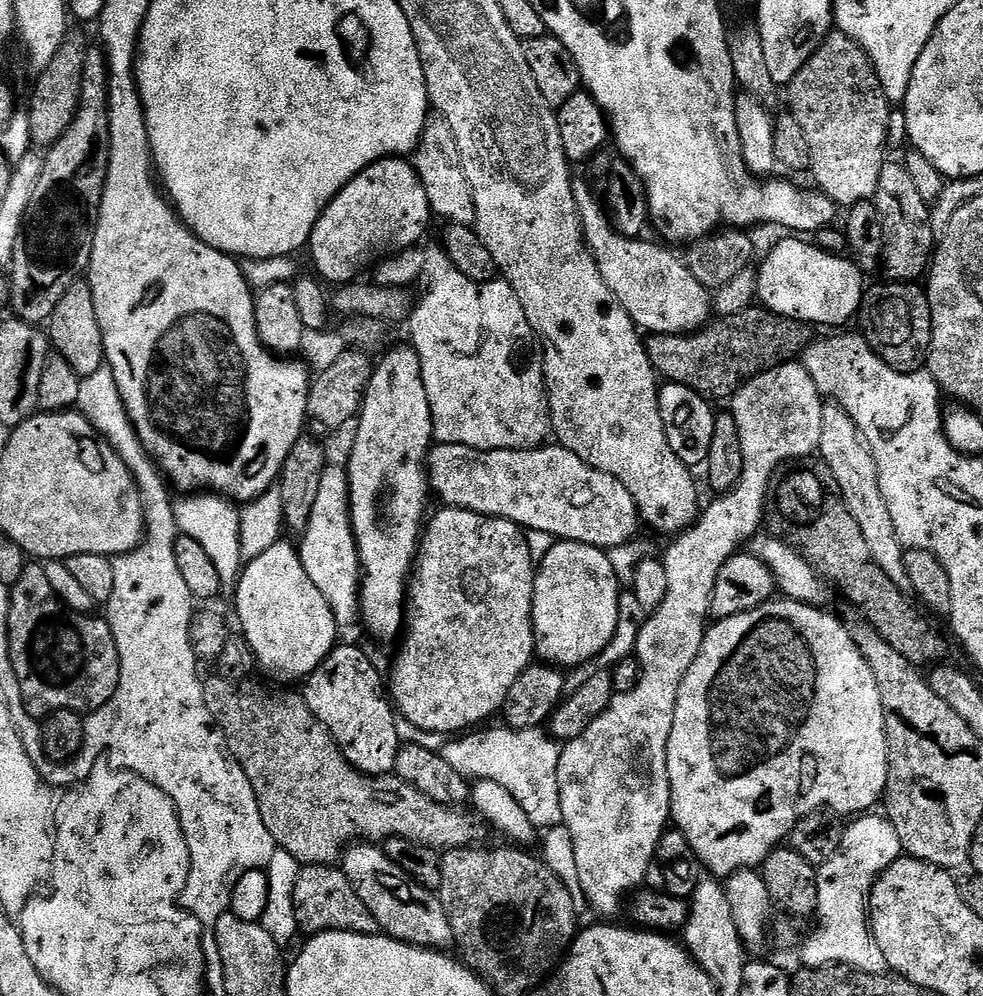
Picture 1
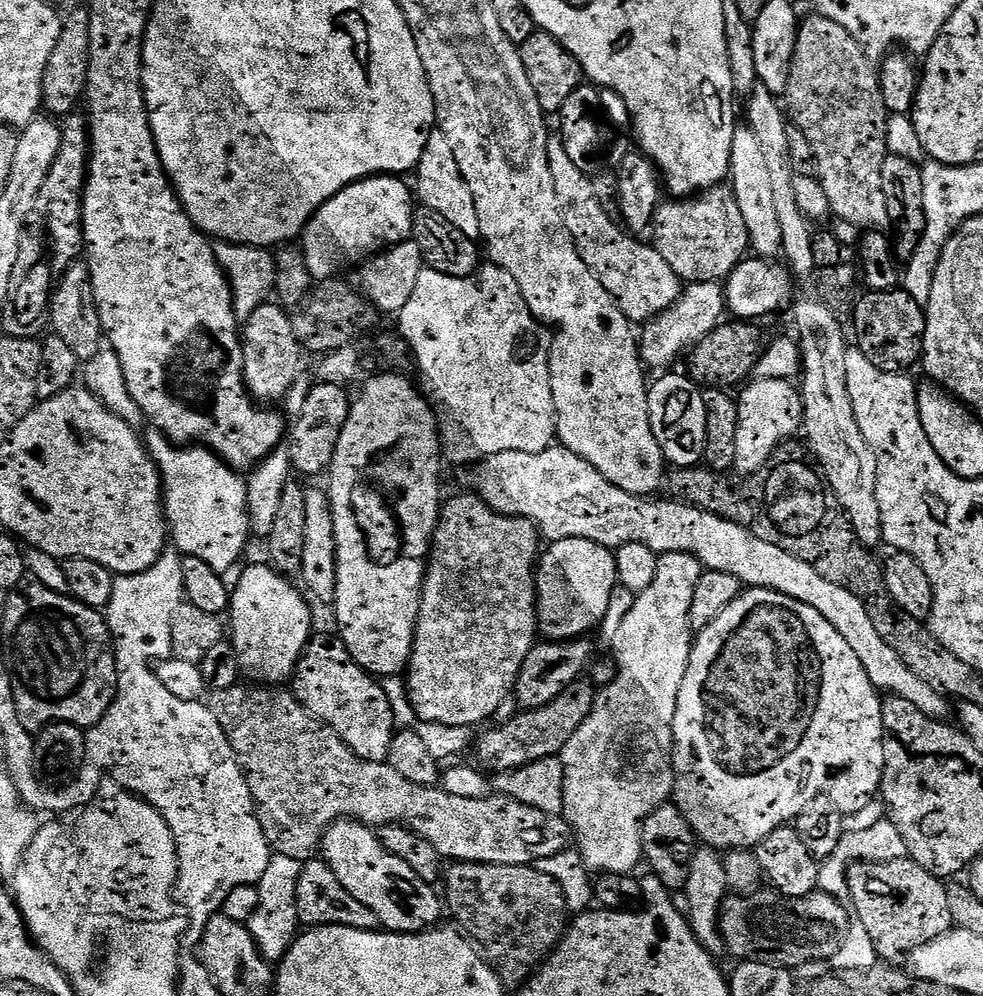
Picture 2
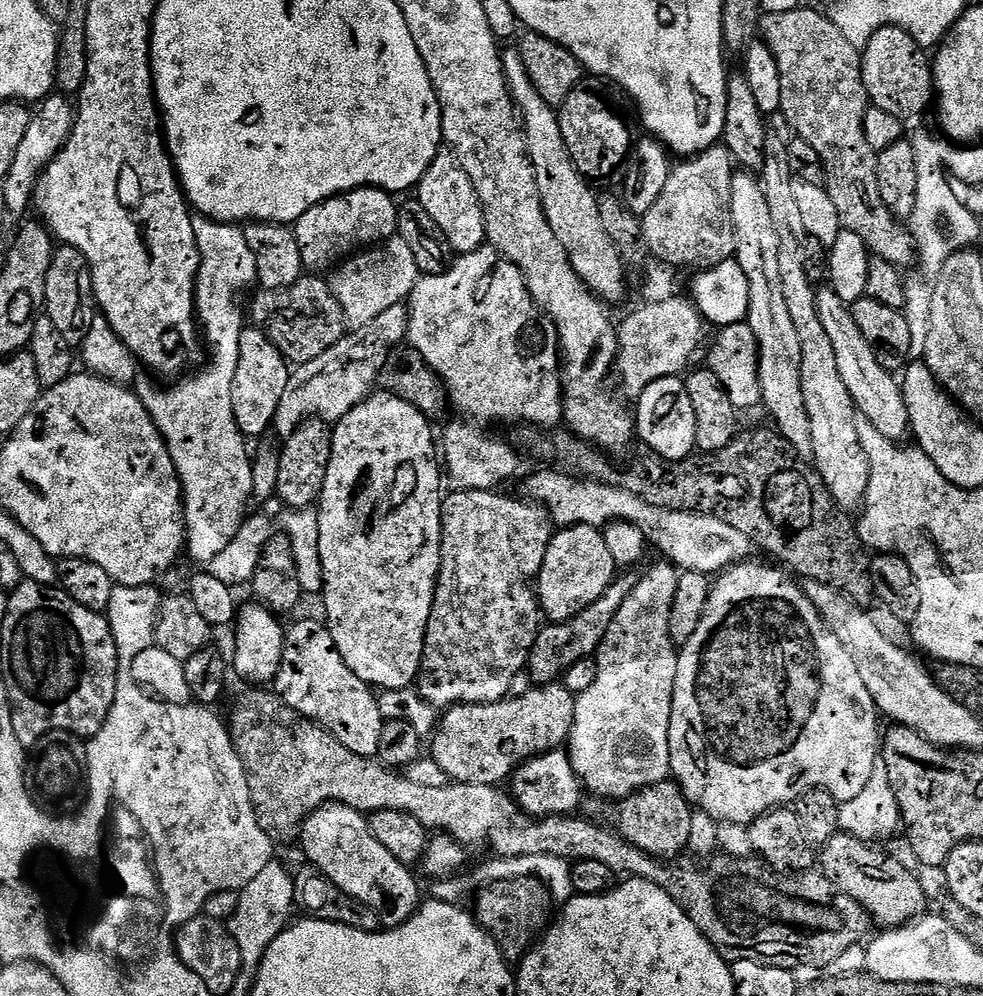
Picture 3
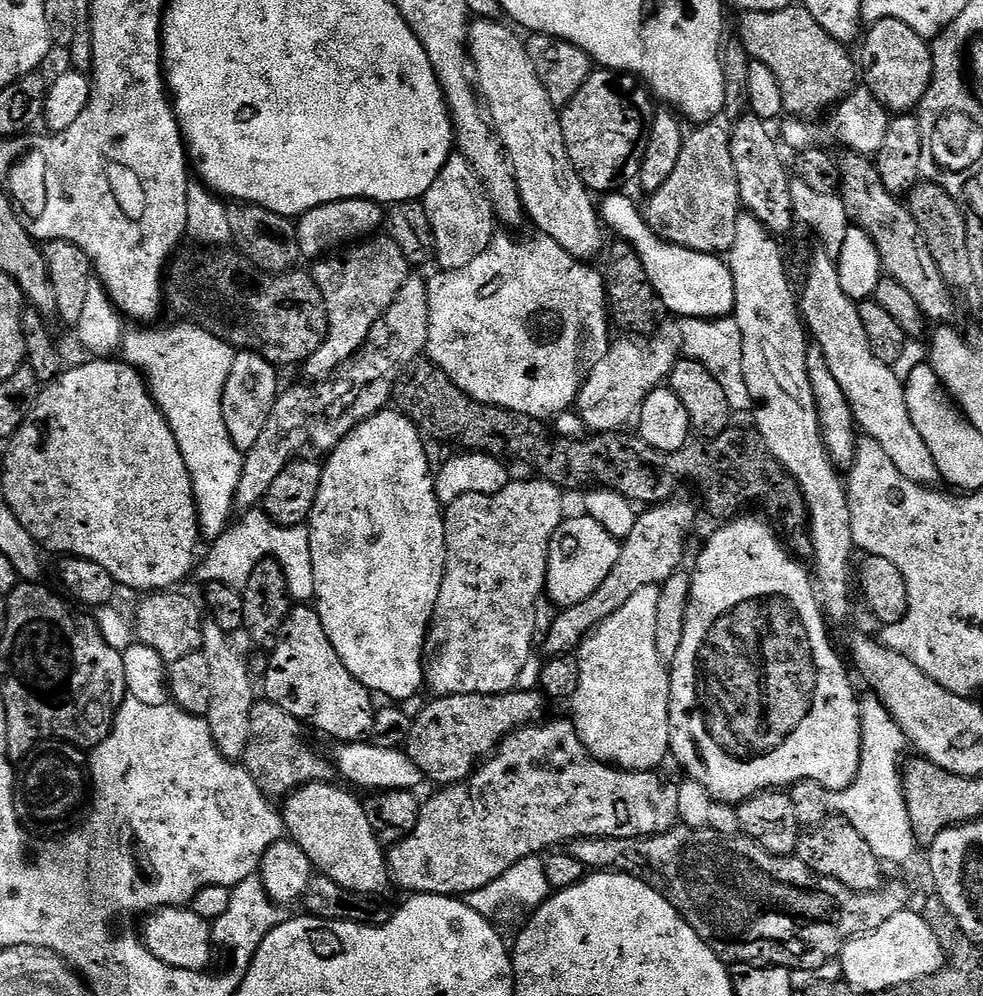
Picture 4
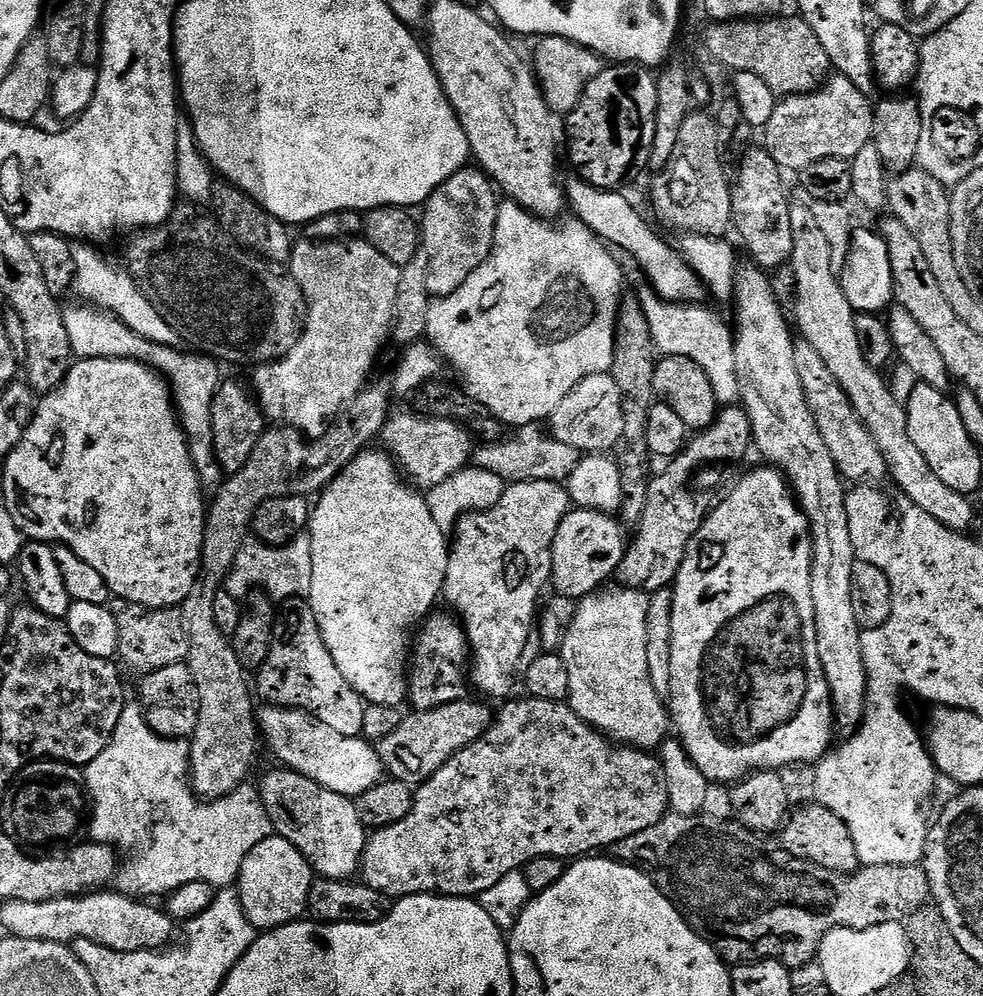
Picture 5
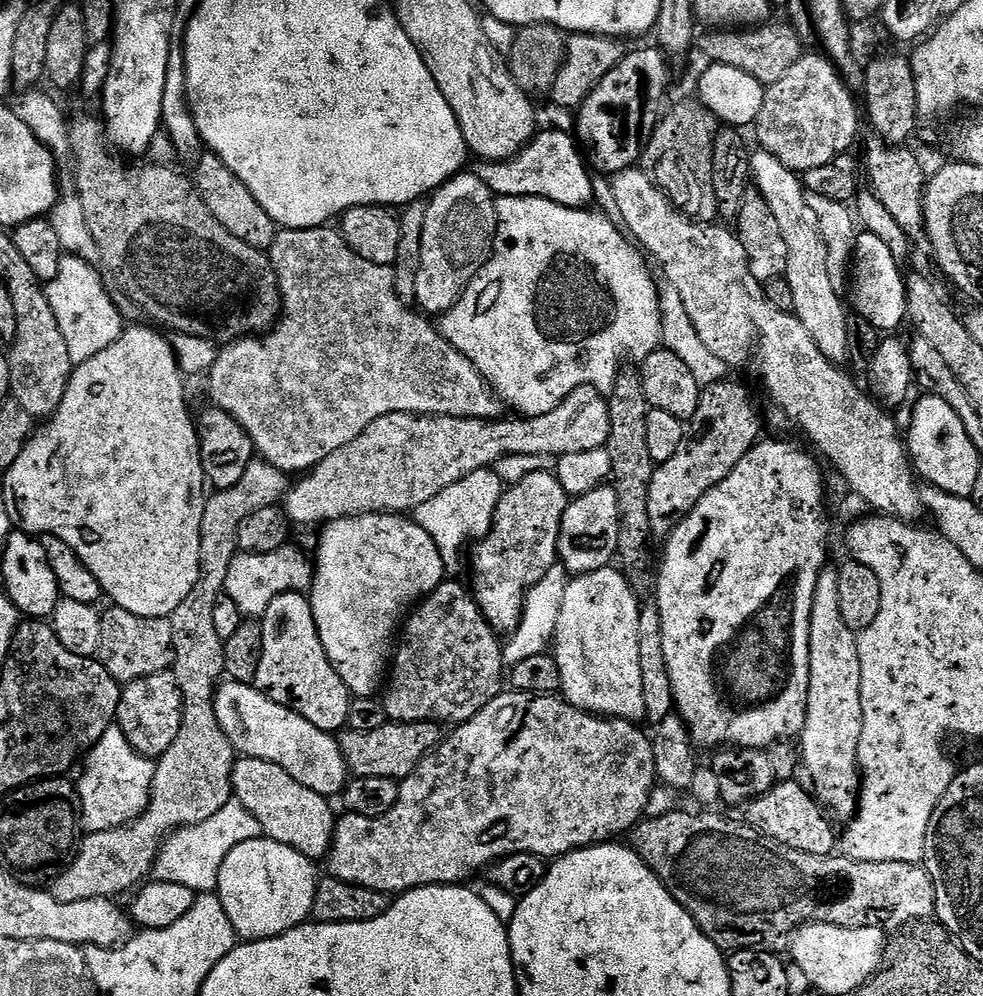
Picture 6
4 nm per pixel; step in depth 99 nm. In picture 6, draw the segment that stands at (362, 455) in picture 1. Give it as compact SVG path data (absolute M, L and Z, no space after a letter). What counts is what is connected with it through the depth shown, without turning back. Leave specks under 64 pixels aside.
M376 512L342 517L325 523L322 531L320 549L314 555L310 589L314 622L334 670L338 670L353 697L375 697L385 683L390 668L390 649L397 639L402 621L413 606L429 596L446 579L442 554L438 554L434 538L430 538L430 534L426 534L426 530L422 530L422 526L418 526L408 514Z

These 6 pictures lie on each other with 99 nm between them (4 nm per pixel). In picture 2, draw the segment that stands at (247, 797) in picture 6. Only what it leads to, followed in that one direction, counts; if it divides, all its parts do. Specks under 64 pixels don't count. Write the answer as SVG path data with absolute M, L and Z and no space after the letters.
M337 820L328 827L322 845L322 858L334 870L338 882L378 914L381 925L390 932L426 932L441 923L442 896L432 889L433 885L424 880L402 858L394 858L390 850L378 842L375 831L367 824L356 820Z

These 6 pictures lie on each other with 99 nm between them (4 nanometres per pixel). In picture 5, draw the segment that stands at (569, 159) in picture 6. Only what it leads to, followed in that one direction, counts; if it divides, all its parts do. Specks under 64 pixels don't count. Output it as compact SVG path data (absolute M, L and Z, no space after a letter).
M571 177L571 181L565 183L565 199L567 205L573 208L575 219L584 224L597 237L606 244L614 243L626 249L635 256L636 265L640 272L644 272L645 281L654 287L657 294L667 302L674 303L699 303L703 295L706 294L704 284L700 276L693 268L685 262L684 257L672 245L672 247L648 224L647 220L636 210L635 206L624 196L621 191L602 191L600 188L592 187L580 177Z

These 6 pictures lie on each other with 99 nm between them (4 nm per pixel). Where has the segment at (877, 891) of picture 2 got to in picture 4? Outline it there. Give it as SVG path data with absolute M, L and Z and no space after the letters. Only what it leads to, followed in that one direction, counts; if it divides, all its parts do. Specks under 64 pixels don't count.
M839 814L829 815L816 828L807 829L798 842L795 857L819 876L834 878L834 882L842 882L842 886L855 892L875 892L882 884L881 865L874 850L866 846L866 838L862 838L862 834L850 826L845 816Z

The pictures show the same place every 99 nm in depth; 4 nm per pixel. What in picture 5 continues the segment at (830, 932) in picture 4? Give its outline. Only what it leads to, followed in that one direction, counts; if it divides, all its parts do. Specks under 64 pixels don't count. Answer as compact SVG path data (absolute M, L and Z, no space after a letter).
M669 811L650 830L630 834L612 845L610 852L621 864L645 872L662 894L684 916L699 936L733 965L754 960L779 960L788 969L817 959L820 943L835 928L869 928L886 922L900 922L929 903L928 879L923 867L864 866L849 874L830 872L809 860L794 858L779 843L761 833L729 820L710 815L683 816Z

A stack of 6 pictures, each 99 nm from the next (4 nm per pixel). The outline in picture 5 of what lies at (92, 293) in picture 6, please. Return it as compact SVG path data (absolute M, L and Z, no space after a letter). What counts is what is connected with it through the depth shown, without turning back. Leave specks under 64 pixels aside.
M76 302L73 308L64 308L64 321L66 322L66 334L70 334L70 346L73 357L82 360L93 360L94 358L122 358L123 360L140 360L148 367L159 372L168 381L169 388L172 389L172 403L176 406L176 414L180 417L180 424L184 427L184 437L188 440L188 449L192 455L192 461L196 467L196 473L200 475L201 485L216 486L221 483L222 471L215 456L214 434L211 433L211 406L214 405L214 398L219 391L222 376L220 376L221 365L213 357L201 354L196 350L184 350L179 347L162 345L155 340L148 339L147 335L135 332L132 328L127 328L125 321L119 315L108 311L101 311L89 303Z

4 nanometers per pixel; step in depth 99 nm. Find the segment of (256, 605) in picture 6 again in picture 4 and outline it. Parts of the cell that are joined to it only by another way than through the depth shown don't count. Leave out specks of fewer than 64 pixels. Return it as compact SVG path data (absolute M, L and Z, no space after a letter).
M248 510L240 521L229 527L217 540L211 541L208 553L195 565L195 579L204 584L225 584L242 589L250 578L251 571L265 557L271 557L280 564L288 583L288 595L293 601L308 602L315 597L314 562L310 562L310 534L307 527L283 528L273 523L263 510Z

